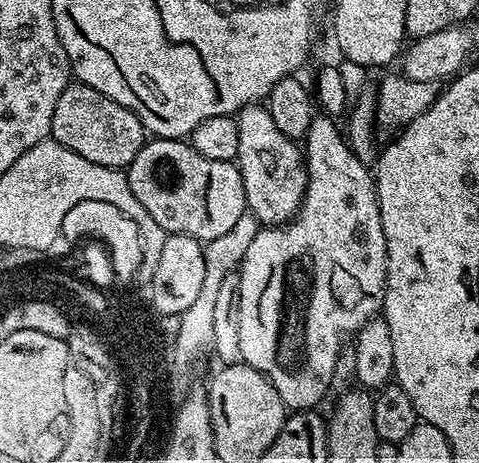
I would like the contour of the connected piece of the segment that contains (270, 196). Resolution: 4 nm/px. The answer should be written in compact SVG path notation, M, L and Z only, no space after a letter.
M265 104L245 105L243 109L238 110L236 120L240 131L240 147L236 164L244 183L247 210L263 226L281 227L298 216L298 208L302 205L302 200L306 198L308 178L303 150L299 146L297 149L294 146L297 145L295 140L284 135L280 131L280 127L276 127L276 123L272 123L272 115Z

